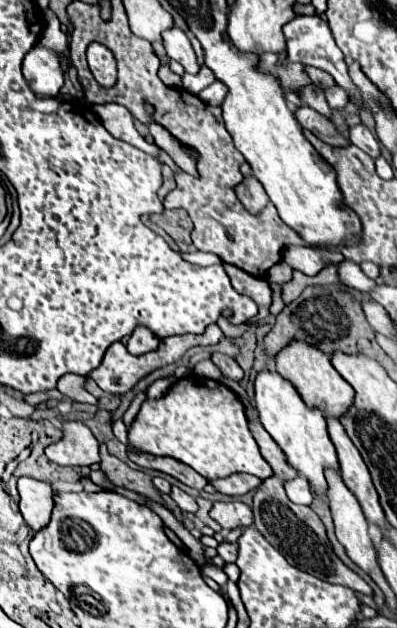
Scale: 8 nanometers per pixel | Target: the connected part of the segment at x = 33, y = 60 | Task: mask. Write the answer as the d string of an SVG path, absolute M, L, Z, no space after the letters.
M37 44L25 54L23 76L29 82L31 90L37 92L37 96L57 96L63 86L63 68L59 54Z

